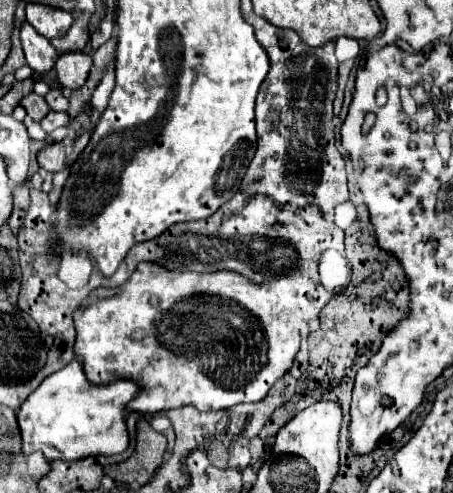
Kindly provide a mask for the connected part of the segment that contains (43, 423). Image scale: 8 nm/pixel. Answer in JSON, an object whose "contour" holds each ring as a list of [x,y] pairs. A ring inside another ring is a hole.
{"contour":[[[79,360],[69,362],[59,372],[47,376],[21,404],[17,420],[23,436],[23,452],[41,450],[47,460],[81,460],[85,456],[115,456],[125,452],[129,446],[125,410],[139,390],[139,384],[131,380],[97,386],[85,378]]]}

